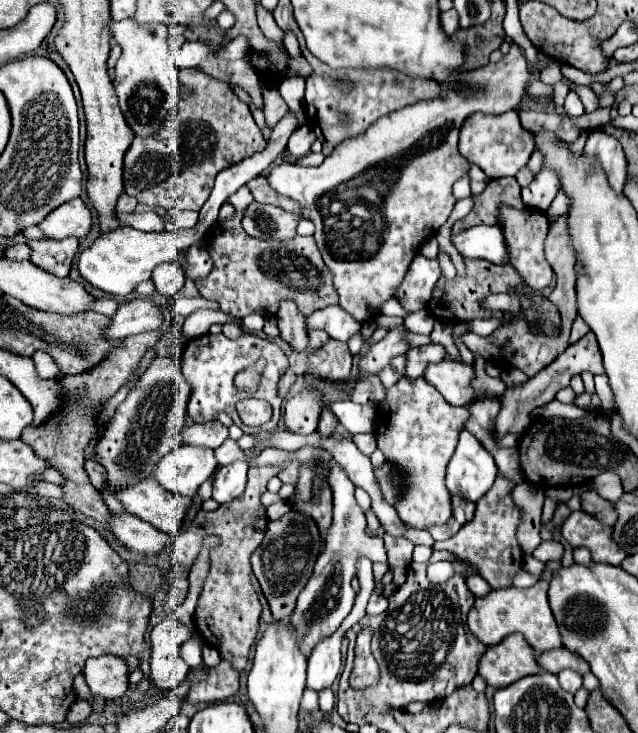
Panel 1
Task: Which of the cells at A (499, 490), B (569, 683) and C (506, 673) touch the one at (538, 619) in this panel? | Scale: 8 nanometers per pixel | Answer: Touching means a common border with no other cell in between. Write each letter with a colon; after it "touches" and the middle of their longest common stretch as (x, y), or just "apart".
A: touches (502, 587)
B: apart
C: touches (514, 633)

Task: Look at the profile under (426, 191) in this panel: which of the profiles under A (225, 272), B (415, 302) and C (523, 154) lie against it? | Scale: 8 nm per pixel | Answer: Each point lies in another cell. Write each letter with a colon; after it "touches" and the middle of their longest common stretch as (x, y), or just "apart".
A: touches (328, 268)
B: touches (404, 275)
C: touches (463, 122)

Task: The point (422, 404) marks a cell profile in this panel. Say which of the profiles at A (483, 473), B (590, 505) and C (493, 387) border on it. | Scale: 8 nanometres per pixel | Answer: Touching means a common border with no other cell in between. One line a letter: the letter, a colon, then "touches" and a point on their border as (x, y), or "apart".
A: touches (449, 462)
B: apart
C: apart

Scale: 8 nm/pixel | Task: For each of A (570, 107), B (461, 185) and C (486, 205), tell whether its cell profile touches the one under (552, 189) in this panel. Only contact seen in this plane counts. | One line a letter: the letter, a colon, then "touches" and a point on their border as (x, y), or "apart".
A: apart
B: apart
C: touches (521, 198)

